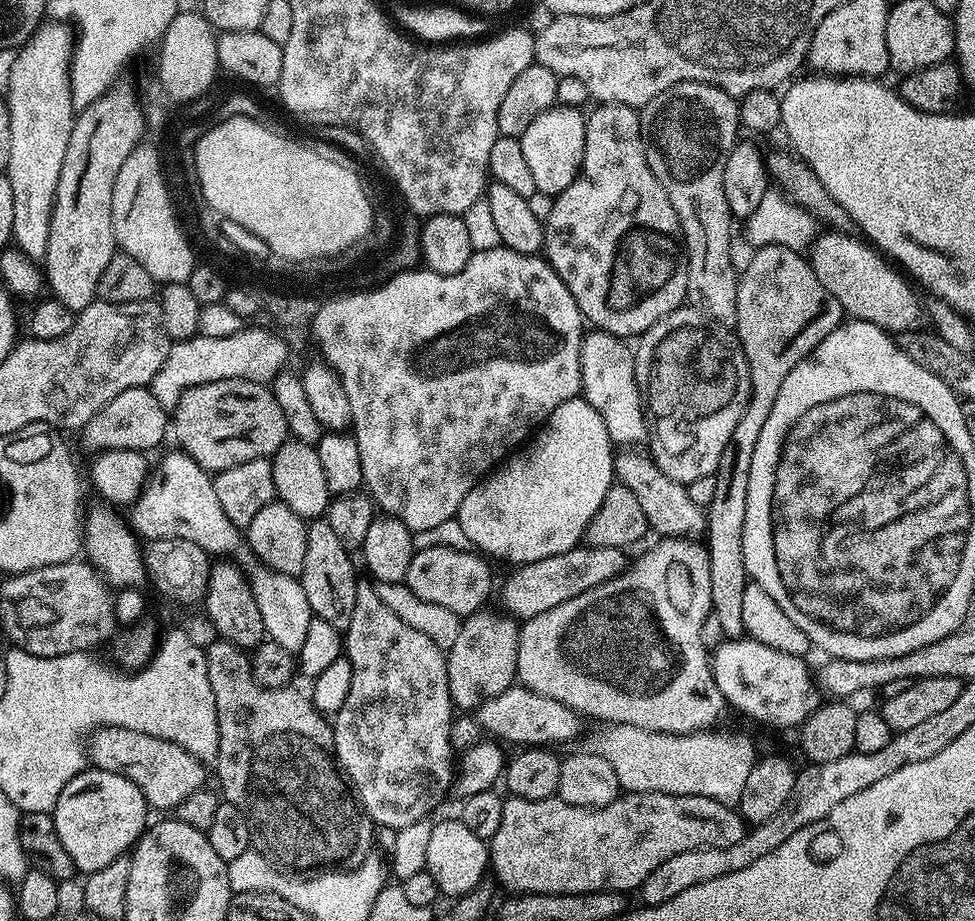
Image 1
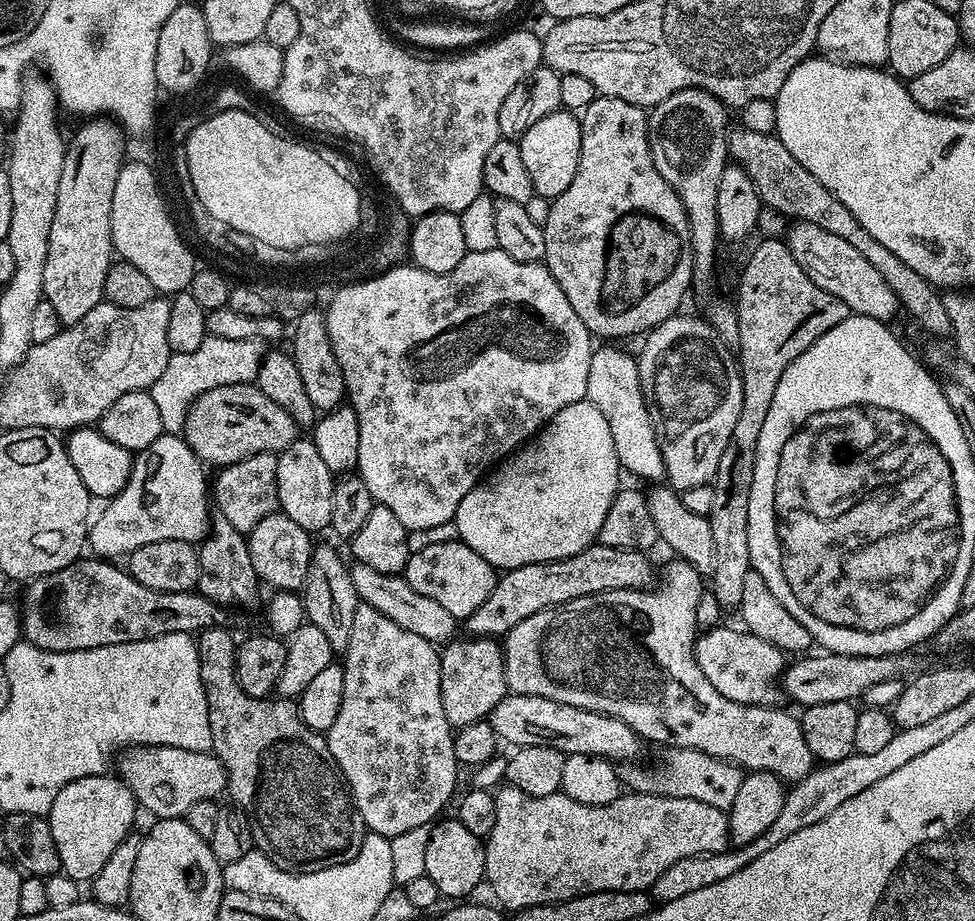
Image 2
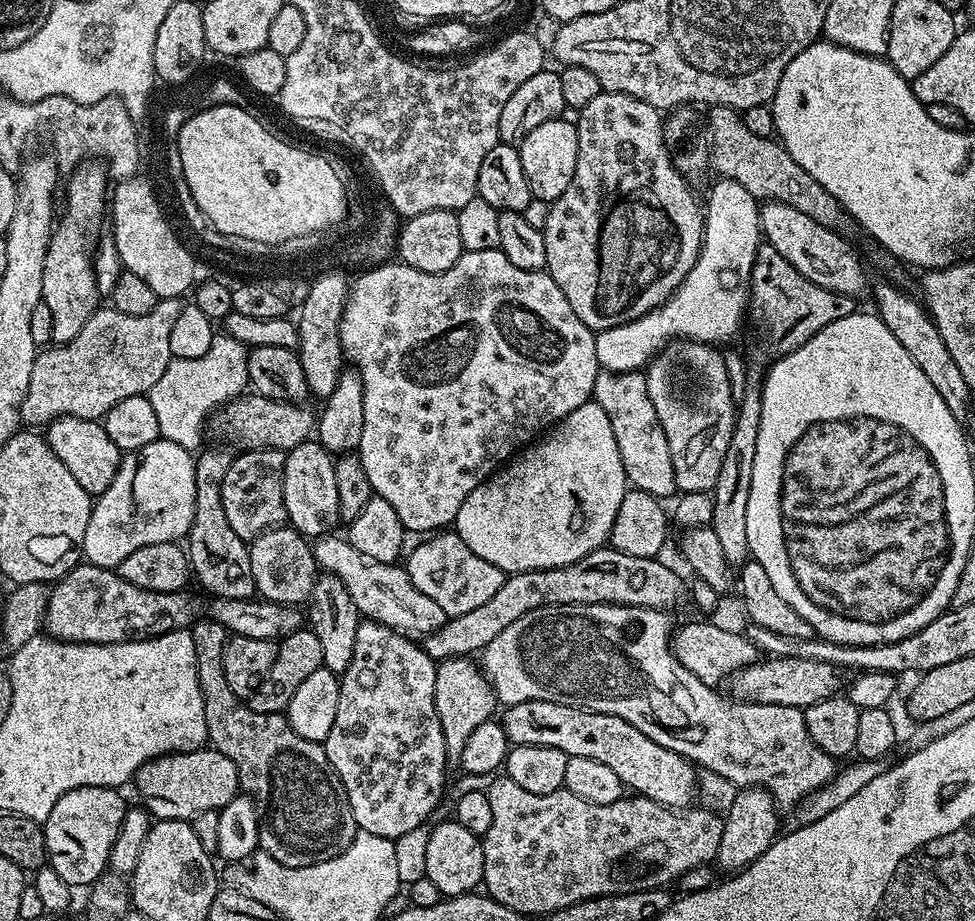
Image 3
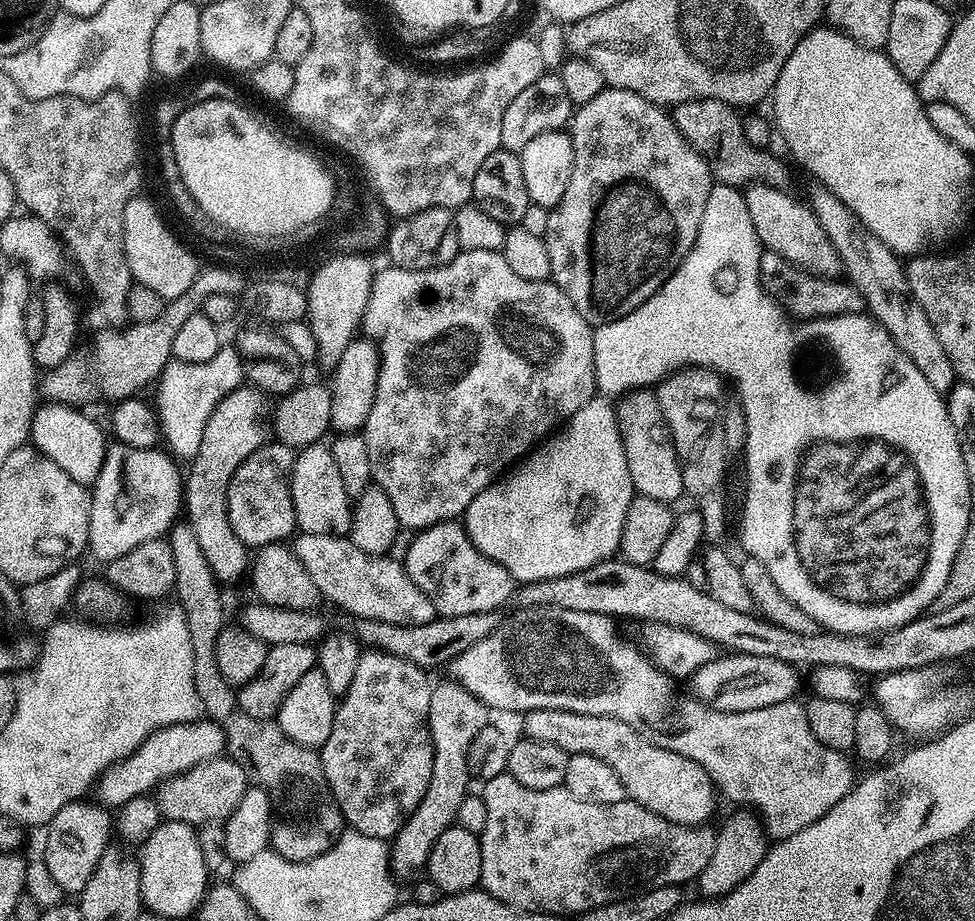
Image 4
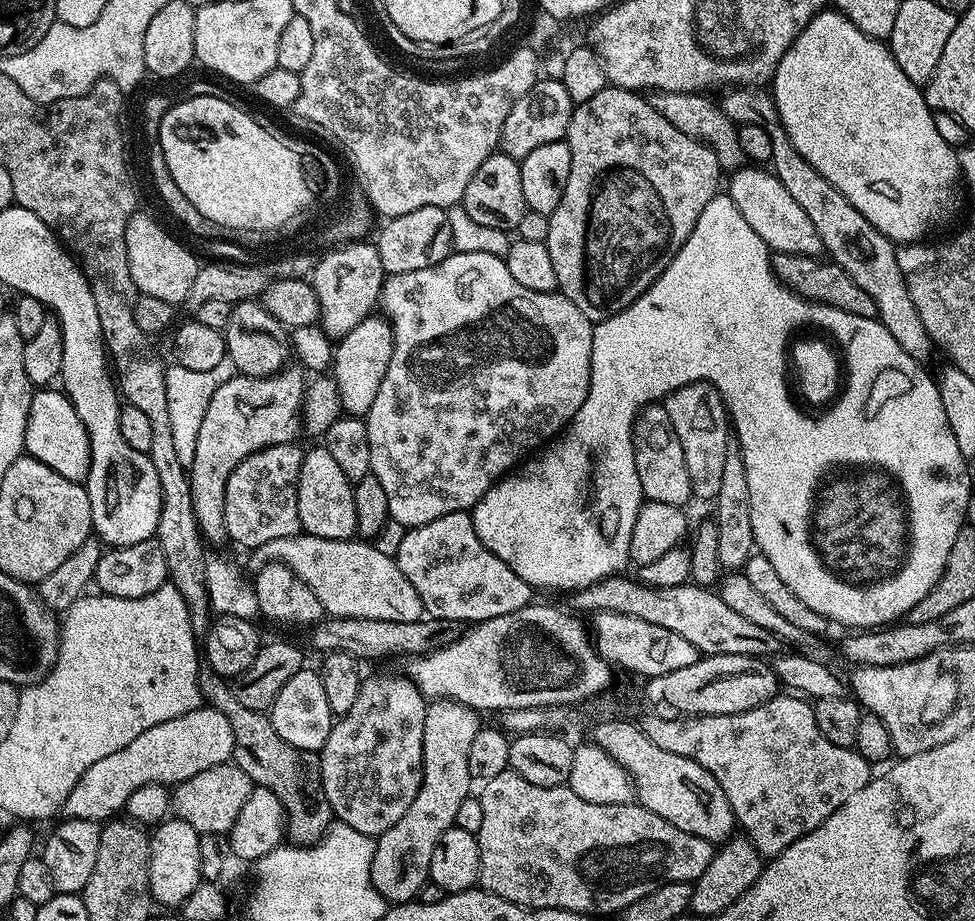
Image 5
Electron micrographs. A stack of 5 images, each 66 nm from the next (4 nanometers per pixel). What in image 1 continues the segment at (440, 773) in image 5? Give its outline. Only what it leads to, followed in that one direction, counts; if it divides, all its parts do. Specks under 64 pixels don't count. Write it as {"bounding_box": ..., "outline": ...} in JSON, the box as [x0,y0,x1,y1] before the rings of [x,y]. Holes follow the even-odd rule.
{"bounding_box":[446,610,518,710],"outline":[[[489,610],[463,617],[464,625],[458,630],[454,646],[446,650],[446,678],[450,686],[450,698],[460,710],[475,710],[486,699],[492,699],[517,683],[518,638],[517,621],[507,614],[495,616]]]}

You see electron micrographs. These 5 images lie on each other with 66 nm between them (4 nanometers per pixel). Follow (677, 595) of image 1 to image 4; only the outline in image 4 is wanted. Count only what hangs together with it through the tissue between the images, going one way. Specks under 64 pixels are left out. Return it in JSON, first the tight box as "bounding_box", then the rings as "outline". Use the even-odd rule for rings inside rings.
{"bounding_box":[450,608,858,841],"outline":[[[520,608],[516,610],[516,613],[509,620],[508,617],[501,619],[499,626],[490,634],[486,634],[486,638],[482,638],[480,642],[470,646],[470,650],[466,650],[464,654],[453,660],[450,664],[450,670],[452,670],[450,676],[451,679],[463,684],[467,692],[477,696],[490,710],[496,711],[497,708],[500,712],[525,714],[538,708],[549,708],[550,710],[574,711],[578,714],[604,715],[629,723],[630,726],[640,731],[650,742],[664,747],[666,750],[673,751],[675,754],[685,755],[686,758],[693,759],[698,766],[702,766],[709,778],[712,779],[715,787],[722,793],[723,799],[725,796],[726,799],[733,800],[736,806],[743,806],[745,809],[755,811],[763,823],[765,832],[768,833],[773,841],[790,838],[790,834],[798,834],[798,830],[818,822],[818,818],[826,815],[852,789],[853,784],[857,783],[858,775],[856,776],[855,770],[852,769],[853,761],[845,753],[838,750],[830,750],[830,746],[822,746],[822,742],[818,742],[818,738],[814,738],[814,730],[810,730],[810,722],[806,718],[806,710],[803,703],[796,700],[787,700],[786,702],[778,702],[778,706],[766,706],[762,710],[750,710],[749,712],[719,712],[710,706],[701,704],[695,698],[676,700],[671,704],[668,699],[672,696],[673,677],[663,672],[635,643],[632,645],[630,641],[623,640],[620,637],[619,630],[616,629],[616,624],[617,621],[611,616],[598,614],[597,612],[587,612],[586,610]]]}

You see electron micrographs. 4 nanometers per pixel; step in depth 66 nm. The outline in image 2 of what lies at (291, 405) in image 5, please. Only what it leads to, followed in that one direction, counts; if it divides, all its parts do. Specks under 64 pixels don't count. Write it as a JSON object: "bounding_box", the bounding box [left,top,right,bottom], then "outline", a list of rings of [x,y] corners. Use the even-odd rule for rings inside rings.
{"bounding_box":[196,514,262,609],"outline":[[[219,514],[213,515],[207,536],[199,541],[200,577],[196,588],[216,604],[231,606],[233,609],[248,608],[262,591],[260,579],[256,577],[254,562],[250,562],[250,550],[245,533],[234,530],[230,522]]]}

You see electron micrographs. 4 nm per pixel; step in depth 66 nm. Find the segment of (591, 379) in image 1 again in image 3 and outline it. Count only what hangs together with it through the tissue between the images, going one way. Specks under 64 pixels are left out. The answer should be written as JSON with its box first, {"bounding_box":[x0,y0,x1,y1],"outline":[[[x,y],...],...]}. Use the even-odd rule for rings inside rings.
{"bounding_box":[592,370,678,498],"outline":[[[601,370],[596,375],[592,400],[602,410],[606,410],[606,418],[610,418],[610,430],[614,430],[614,442],[618,442],[618,454],[622,458],[629,485],[657,498],[675,497],[678,489],[674,478],[674,462],[670,462],[666,430],[662,430],[654,402],[650,402],[650,390],[646,390],[645,373]]]}

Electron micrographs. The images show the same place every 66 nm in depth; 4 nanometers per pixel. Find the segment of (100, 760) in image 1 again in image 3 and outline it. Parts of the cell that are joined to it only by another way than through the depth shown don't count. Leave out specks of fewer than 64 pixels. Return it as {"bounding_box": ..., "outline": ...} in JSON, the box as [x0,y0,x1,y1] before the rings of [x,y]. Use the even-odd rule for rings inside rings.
{"bounding_box":[135,746,240,822],"outline":[[[211,746],[156,756],[137,770],[135,784],[140,791],[139,803],[156,820],[191,822],[206,810],[219,812],[222,806],[226,806],[226,802],[230,802],[240,792],[236,764]]]}

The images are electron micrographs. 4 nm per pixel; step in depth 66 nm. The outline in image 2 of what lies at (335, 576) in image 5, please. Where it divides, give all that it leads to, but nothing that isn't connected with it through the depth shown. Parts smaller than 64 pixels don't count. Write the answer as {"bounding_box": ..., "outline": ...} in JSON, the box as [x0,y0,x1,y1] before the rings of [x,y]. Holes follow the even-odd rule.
{"bounding_box":[351,563,458,646],"outline":[[[353,563],[351,569],[357,597],[363,603],[374,606],[374,610],[382,610],[382,614],[386,614],[390,622],[398,622],[402,630],[410,630],[410,634],[418,634],[418,638],[426,638],[437,646],[449,643],[457,635],[458,622],[454,614],[447,612],[439,602],[426,598],[426,594],[418,594],[418,590],[414,590],[414,586],[410,586],[403,575],[382,574],[382,570],[357,563]]]}

